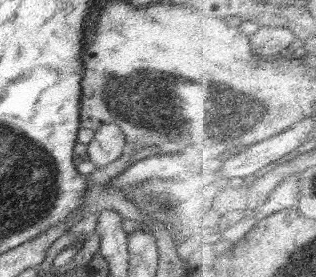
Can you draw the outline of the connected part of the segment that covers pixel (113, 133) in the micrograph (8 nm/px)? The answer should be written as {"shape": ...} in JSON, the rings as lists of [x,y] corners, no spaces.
{"shape":[[[103,124],[94,131],[94,137],[87,144],[87,158],[97,166],[103,168],[119,159],[128,149],[125,132],[115,124]]]}

